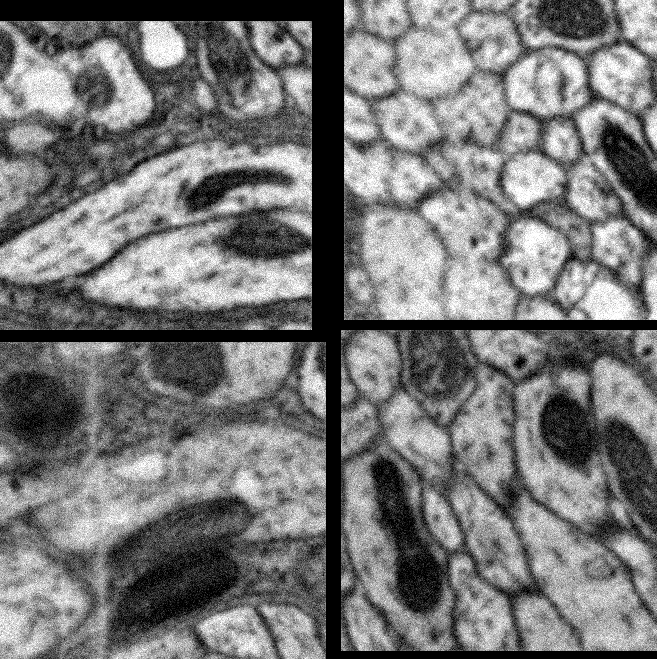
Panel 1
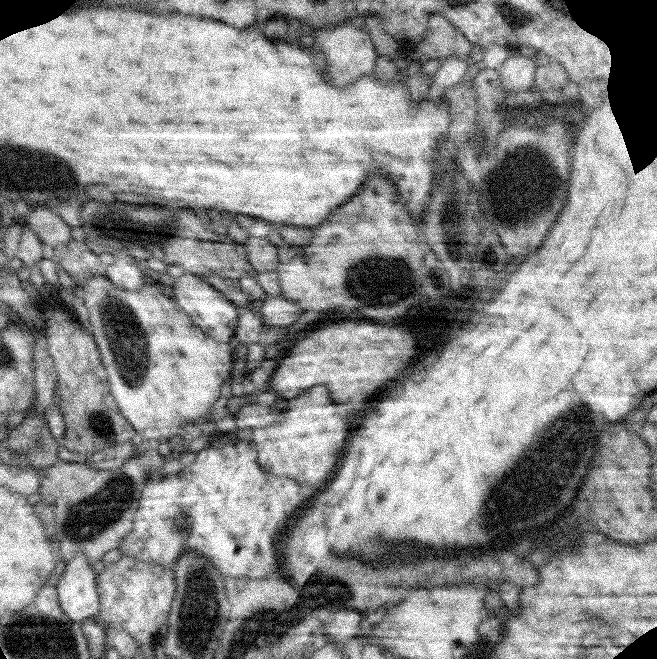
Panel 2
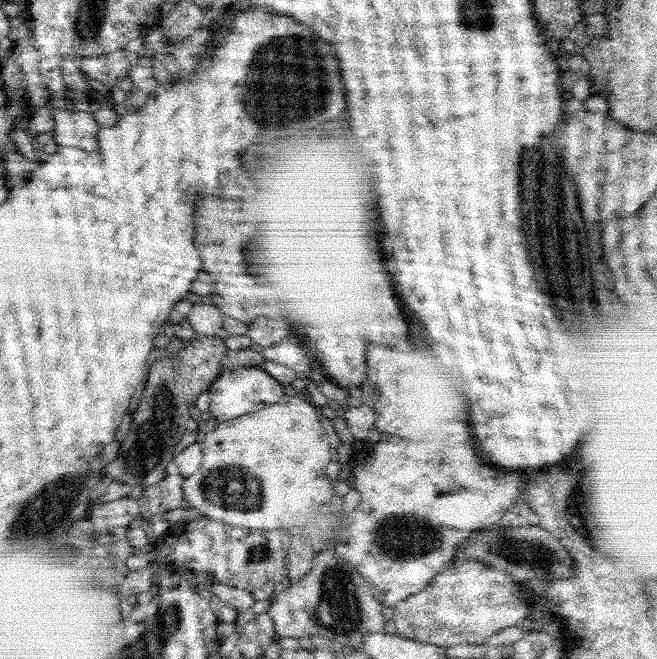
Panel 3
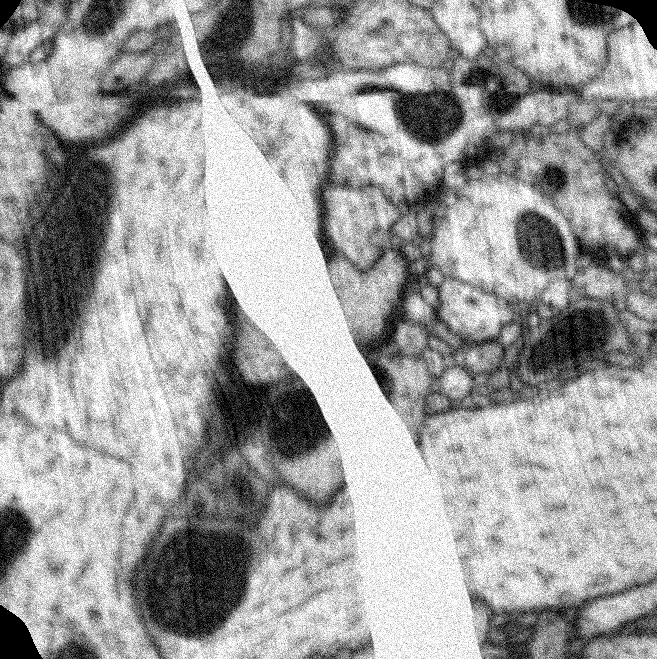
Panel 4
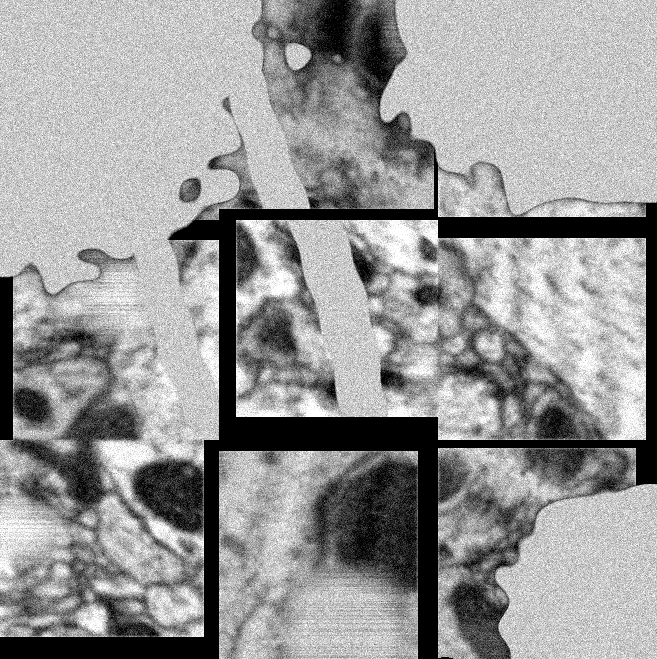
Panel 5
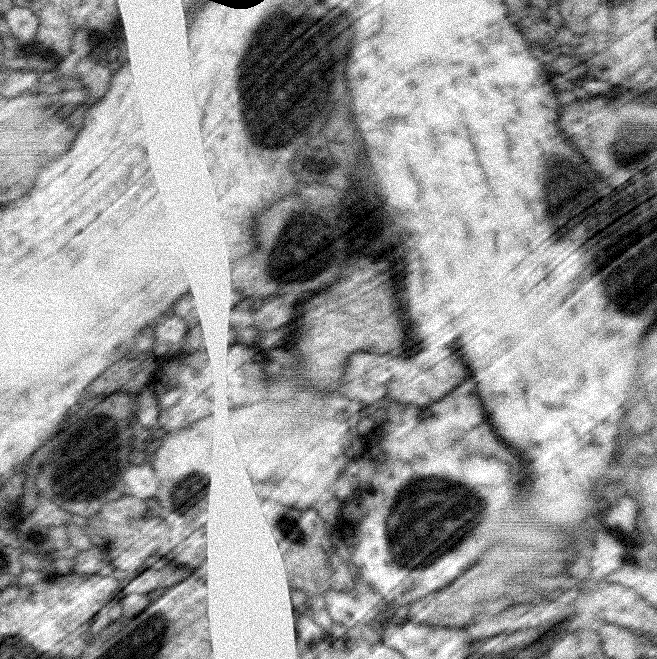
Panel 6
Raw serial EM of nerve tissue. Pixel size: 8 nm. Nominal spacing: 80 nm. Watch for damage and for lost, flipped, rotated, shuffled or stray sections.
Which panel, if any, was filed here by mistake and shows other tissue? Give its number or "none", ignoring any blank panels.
1

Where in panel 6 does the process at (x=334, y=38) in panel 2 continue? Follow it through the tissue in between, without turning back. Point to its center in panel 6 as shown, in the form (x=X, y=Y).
(x=57, y=137)

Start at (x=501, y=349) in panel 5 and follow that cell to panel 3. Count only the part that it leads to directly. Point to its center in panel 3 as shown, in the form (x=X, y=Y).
(x=207, y=318)

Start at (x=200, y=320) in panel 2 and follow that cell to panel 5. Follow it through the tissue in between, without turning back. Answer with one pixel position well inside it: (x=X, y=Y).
(x=469, y=398)

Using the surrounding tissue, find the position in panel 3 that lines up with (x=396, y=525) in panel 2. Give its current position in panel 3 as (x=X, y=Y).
(x=557, y=396)

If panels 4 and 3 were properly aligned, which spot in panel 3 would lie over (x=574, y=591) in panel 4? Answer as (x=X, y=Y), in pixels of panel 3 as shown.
(x=14, y=195)

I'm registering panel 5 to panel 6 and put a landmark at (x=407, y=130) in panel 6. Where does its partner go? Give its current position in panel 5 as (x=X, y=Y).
(x=253, y=610)

